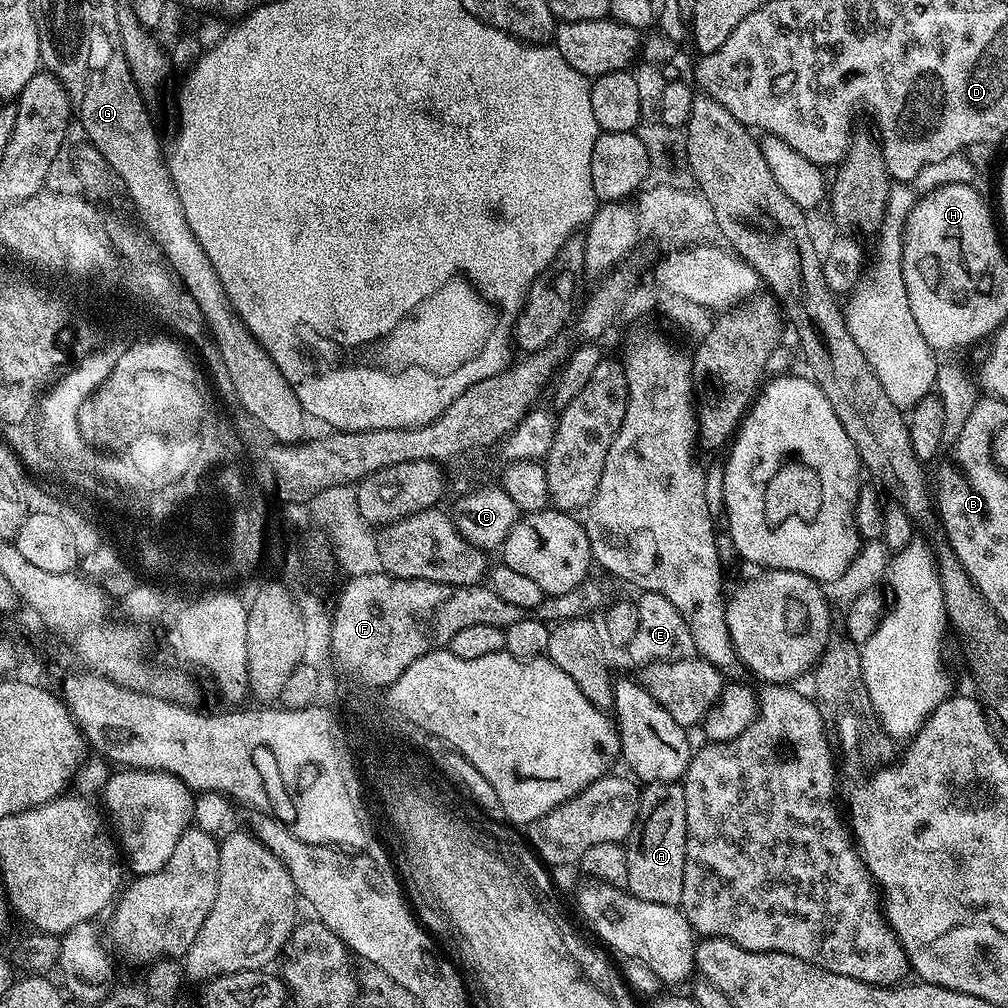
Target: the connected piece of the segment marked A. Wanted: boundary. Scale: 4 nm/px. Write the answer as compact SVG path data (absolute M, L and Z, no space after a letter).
M680 782L649 784L641 791L636 824L626 844L628 853L627 891L646 902L679 905L686 870L686 794Z

